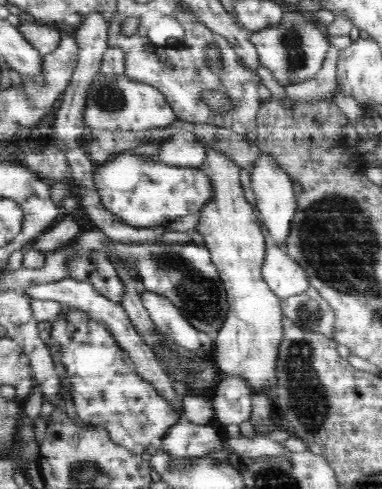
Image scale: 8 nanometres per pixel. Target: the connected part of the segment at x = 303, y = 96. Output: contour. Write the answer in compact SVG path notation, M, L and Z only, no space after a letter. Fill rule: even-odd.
M331 46L314 80L305 81L295 87L293 85L284 87L287 98L298 103L331 100L332 93L337 88L338 55L339 51Z

